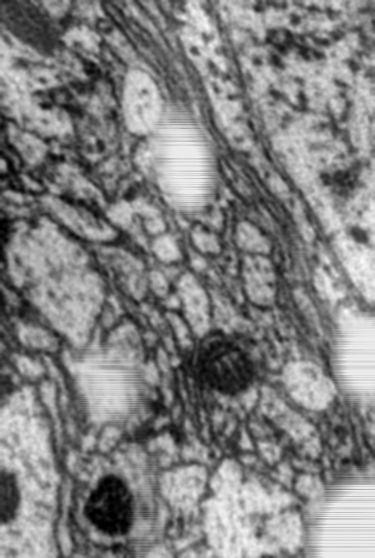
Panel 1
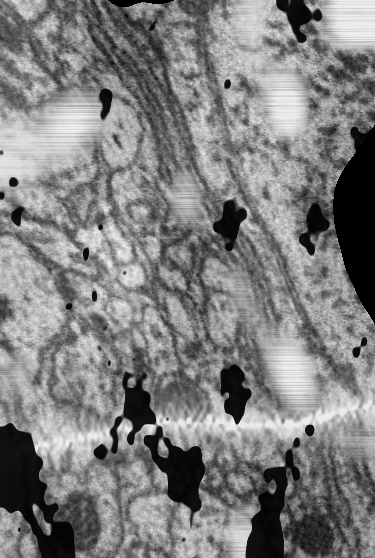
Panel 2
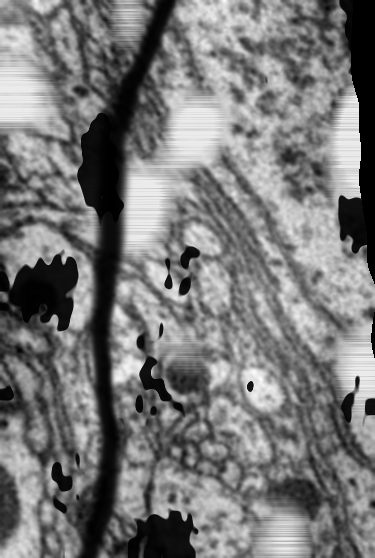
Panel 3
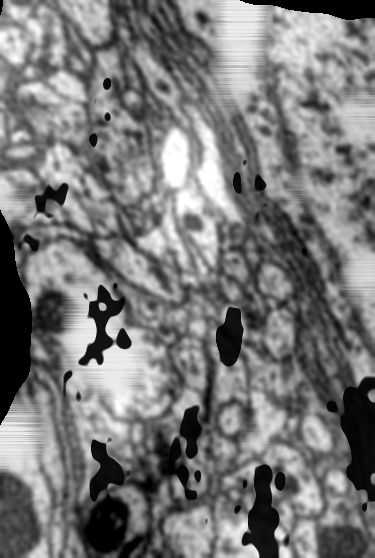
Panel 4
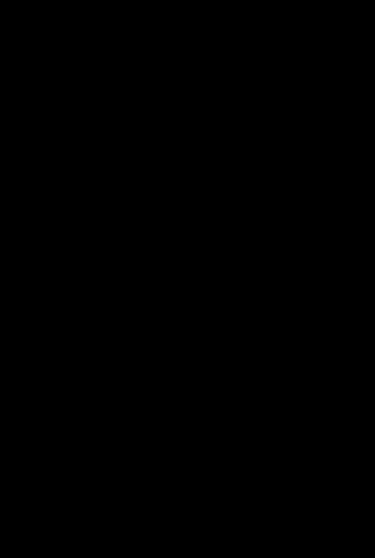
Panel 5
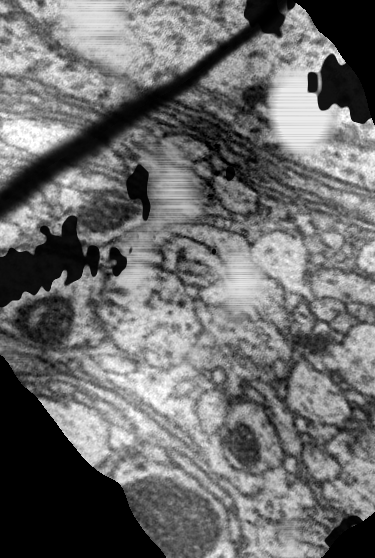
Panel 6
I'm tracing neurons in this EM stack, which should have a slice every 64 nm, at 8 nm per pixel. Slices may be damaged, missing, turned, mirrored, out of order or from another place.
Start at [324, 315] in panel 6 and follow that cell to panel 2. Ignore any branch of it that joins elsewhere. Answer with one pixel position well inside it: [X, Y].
[237, 482]

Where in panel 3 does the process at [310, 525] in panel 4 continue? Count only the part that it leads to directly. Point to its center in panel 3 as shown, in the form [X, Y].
[255, 489]

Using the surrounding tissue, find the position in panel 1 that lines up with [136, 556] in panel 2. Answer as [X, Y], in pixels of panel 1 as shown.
[170, 531]

